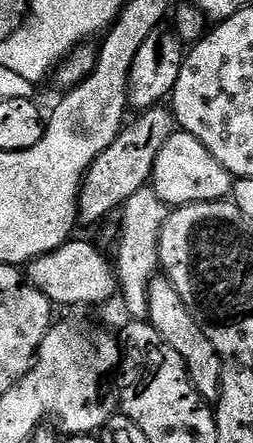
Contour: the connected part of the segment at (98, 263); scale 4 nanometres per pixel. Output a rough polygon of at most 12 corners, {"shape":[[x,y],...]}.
{"shape":[[66,242],[25,273],[56,307],[117,294],[116,267],[91,242]]}

